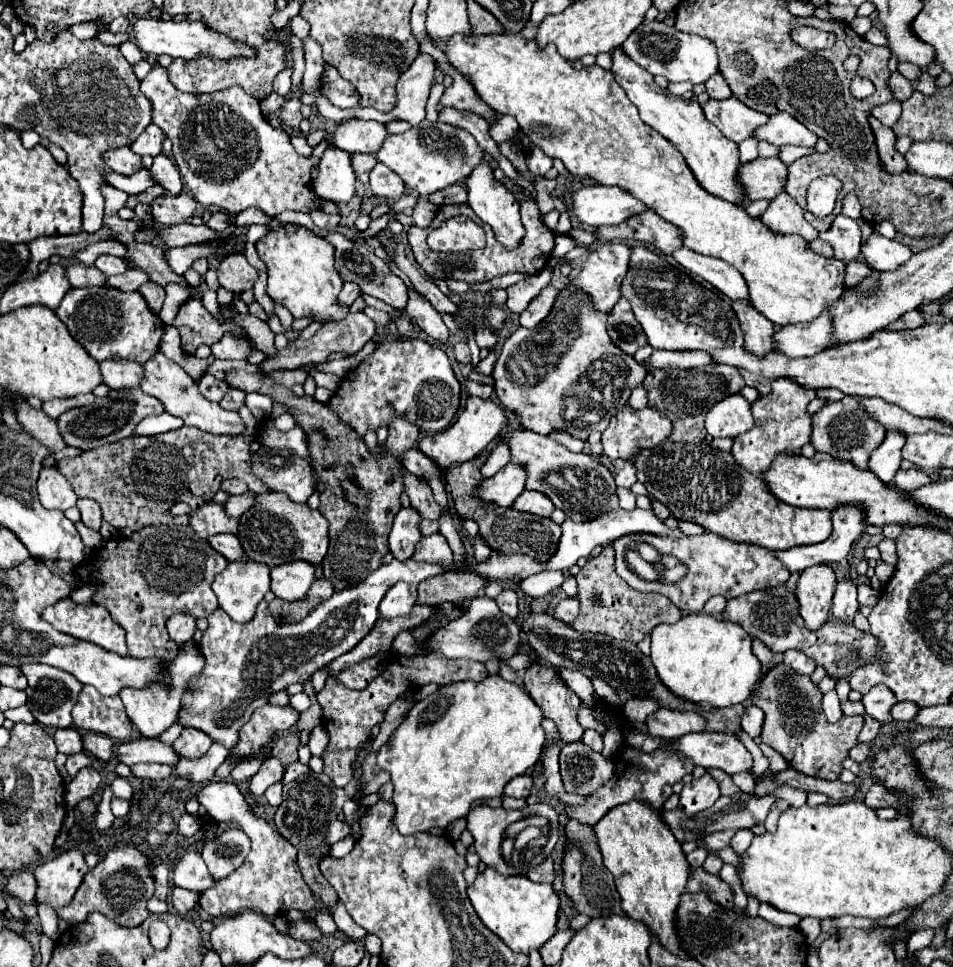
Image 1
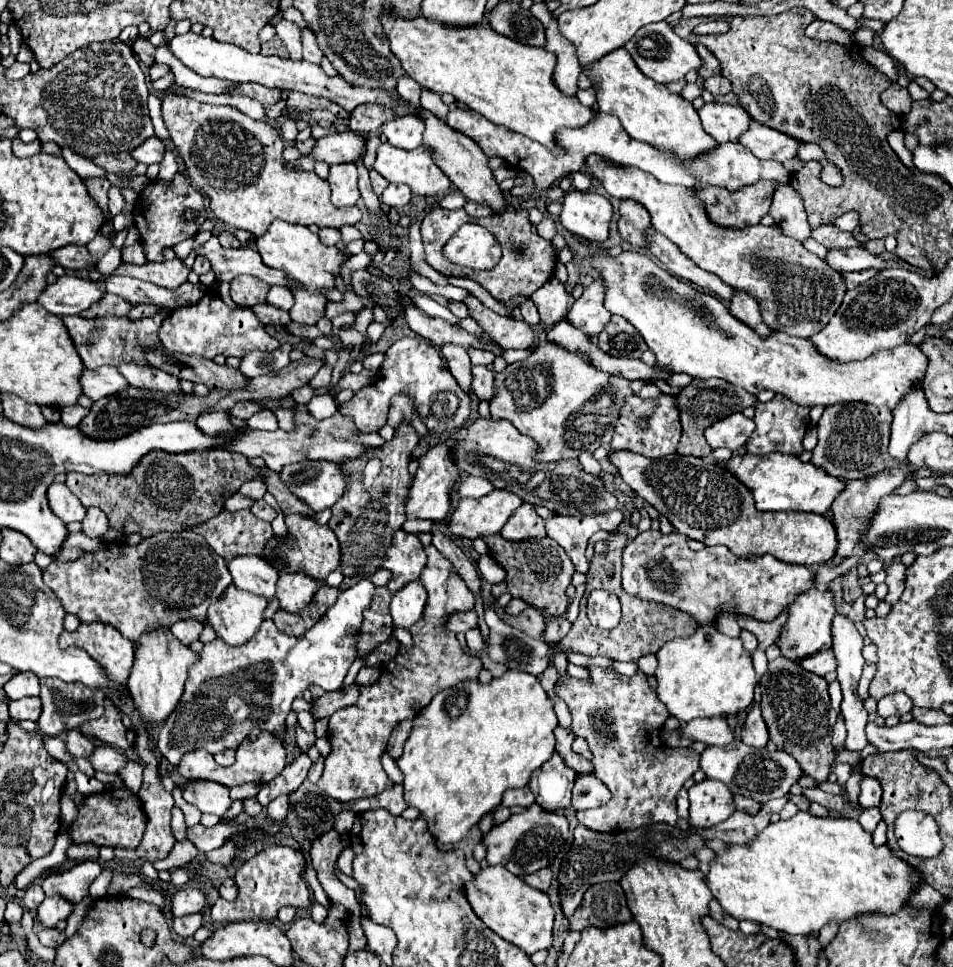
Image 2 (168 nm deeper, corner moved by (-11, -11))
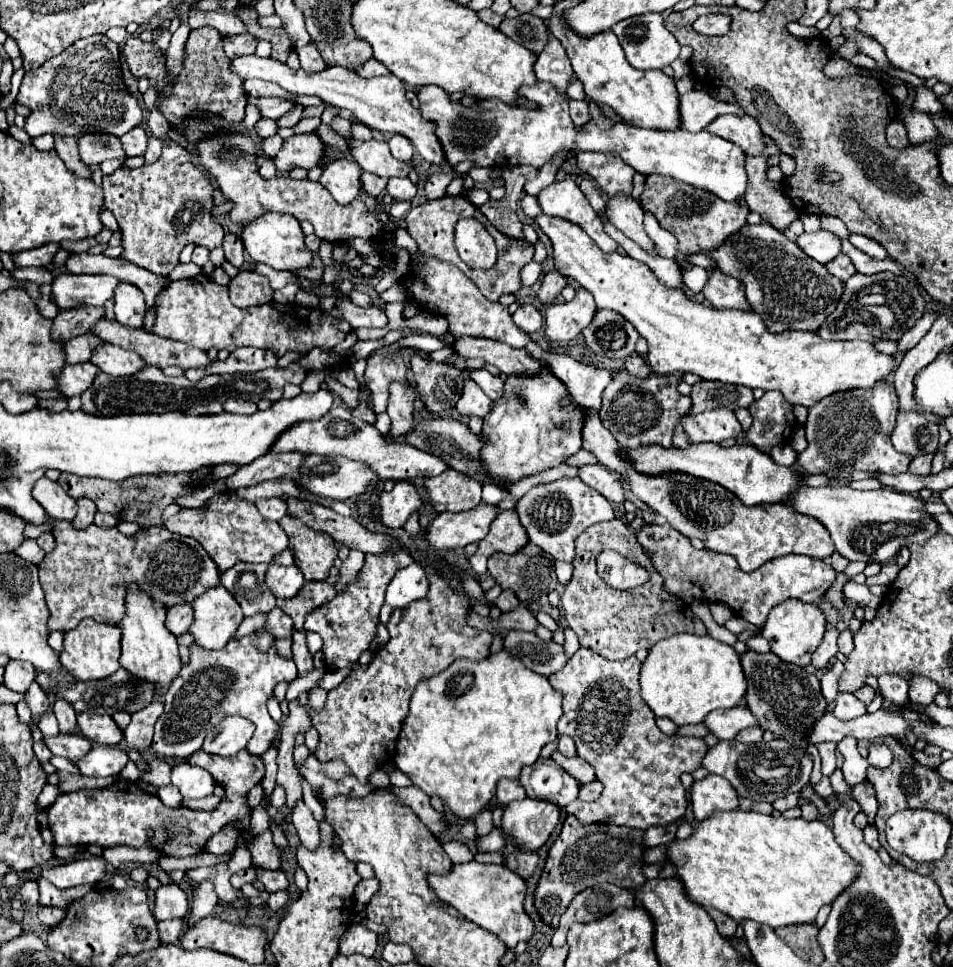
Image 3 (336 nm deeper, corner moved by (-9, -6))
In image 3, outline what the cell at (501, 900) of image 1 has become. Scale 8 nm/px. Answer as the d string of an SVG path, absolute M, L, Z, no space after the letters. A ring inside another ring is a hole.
M453 864L449 874L427 876L429 888L437 894L441 902L453 906L459 914L463 914L473 924L489 930L507 946L515 946L521 940L529 940L533 934L533 920L523 910L525 898L525 882L521 876L513 874L505 864Z

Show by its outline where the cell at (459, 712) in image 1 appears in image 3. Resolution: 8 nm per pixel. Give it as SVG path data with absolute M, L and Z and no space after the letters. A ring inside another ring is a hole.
M507 648L489 654L483 662L459 658L447 670L417 684L411 696L411 712L397 740L395 764L417 788L443 798L453 814L471 818L491 802L499 778L519 778L521 768L533 764L545 744L555 742L557 722L563 714L561 700L563 694L545 676L529 670Z

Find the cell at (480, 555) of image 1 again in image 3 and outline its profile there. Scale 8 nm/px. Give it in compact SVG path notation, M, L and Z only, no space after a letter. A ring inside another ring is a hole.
M513 510L497 514L497 518L491 522L489 534L479 542L479 548L475 556L469 558L471 566L475 566L477 574L487 572L487 560L489 556L503 552L503 554L515 554L527 544L525 528L521 522L517 522L517 514Z

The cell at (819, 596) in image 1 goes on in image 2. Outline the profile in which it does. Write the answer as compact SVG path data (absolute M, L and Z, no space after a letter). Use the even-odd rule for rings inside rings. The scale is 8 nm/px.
M813 587L805 591L803 595L799 595L799 599L795 599L795 603L789 607L789 621L783 627L781 637L779 637L781 653L793 661L801 661L807 655L813 655L821 649L829 649L831 647L831 621L835 615L837 615L835 599L829 589L821 591Z

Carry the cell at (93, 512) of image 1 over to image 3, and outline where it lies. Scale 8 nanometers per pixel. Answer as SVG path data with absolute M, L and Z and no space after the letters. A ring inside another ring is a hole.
M79 498L79 500L77 500L77 506L79 506L79 512L77 512L77 516L73 518L73 526L85 528L85 526L93 524L93 514L97 512L93 500L89 500L89 498Z

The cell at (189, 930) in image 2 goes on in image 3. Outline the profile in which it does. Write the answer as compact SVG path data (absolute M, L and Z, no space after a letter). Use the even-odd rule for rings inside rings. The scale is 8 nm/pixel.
M165 920L165 922L157 922L157 932L159 932L159 940L163 944L177 944L177 938L181 936L181 930L185 930L183 920Z

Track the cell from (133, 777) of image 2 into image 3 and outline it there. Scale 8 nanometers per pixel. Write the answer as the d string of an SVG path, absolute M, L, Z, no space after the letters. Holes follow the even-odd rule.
M93 744L93 748L79 760L71 760L83 776L115 776L129 762L127 754L115 746Z

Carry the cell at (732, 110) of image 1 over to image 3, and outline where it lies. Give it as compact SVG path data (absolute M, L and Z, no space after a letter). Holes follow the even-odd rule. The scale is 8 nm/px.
M691 90L687 94L679 96L679 120L681 130L689 132L701 132L713 118L721 114L735 114L739 112L739 106L721 102L713 96L709 96L705 90Z

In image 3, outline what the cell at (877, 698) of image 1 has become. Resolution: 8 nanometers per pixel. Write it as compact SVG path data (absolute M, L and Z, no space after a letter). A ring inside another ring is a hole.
M883 674L879 678L879 690L883 694L883 698L891 700L893 704L897 706L903 706L907 702L907 680L903 676L897 676L897 674Z

